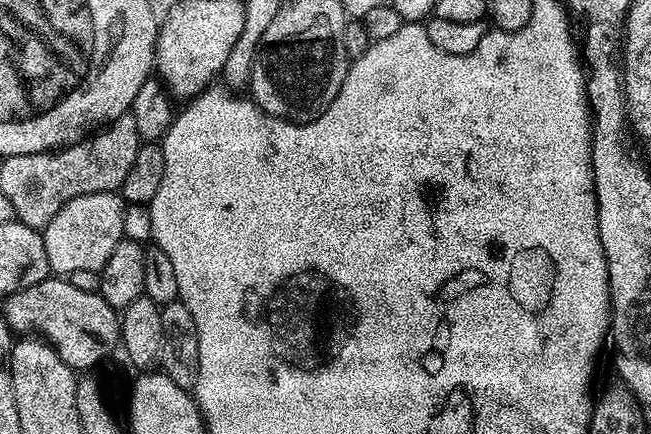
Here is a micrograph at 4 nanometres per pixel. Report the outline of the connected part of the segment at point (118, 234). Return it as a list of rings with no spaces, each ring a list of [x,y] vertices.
[[[115,192],[70,198],[70,202],[66,202],[66,206],[62,206],[62,210],[58,210],[58,214],[54,214],[54,218],[50,218],[48,225],[42,229],[49,269],[64,278],[74,274],[74,270],[100,273],[102,266],[106,266],[106,258],[110,258],[110,250],[114,250],[114,246],[124,239],[124,206],[124,197]]]

